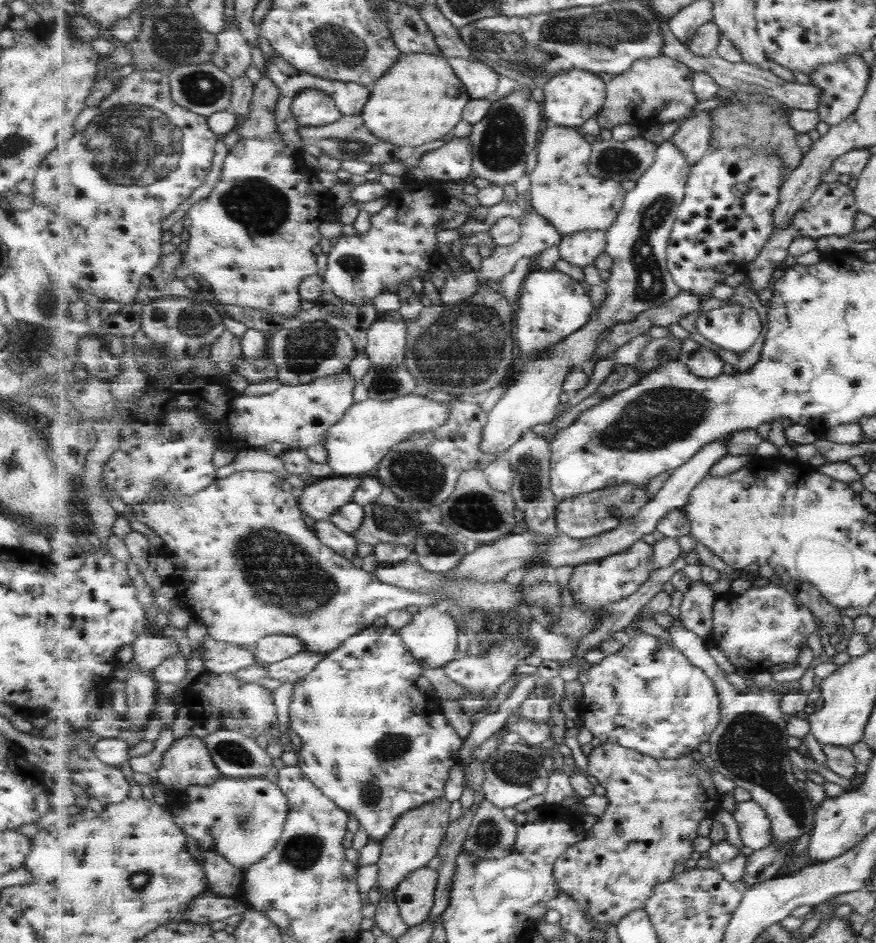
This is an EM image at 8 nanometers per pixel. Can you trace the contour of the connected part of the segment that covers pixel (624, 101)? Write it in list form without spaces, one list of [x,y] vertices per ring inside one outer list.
[[[665,55],[639,59],[627,73],[612,76],[606,84],[606,102],[596,116],[597,123],[608,131],[621,124],[631,124],[639,133],[655,126],[681,124],[691,117],[700,102],[695,95],[694,80],[694,70],[679,59]]]

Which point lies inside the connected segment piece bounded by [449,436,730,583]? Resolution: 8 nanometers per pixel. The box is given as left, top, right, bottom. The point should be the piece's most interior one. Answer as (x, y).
(491, 562)

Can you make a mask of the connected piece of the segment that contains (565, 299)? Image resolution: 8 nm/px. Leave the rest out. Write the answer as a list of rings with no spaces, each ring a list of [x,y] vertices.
[[[533,270],[526,276],[521,296],[516,303],[515,339],[518,341],[517,353],[529,355],[534,350],[546,350],[557,344],[577,329],[584,327],[594,311],[591,298],[585,288],[569,274],[559,270]]]

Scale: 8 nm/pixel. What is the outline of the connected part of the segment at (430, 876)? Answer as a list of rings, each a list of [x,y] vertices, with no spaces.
[[[428,866],[414,870],[394,892],[400,915],[410,927],[421,925],[430,918],[436,901],[438,876],[438,871]]]

